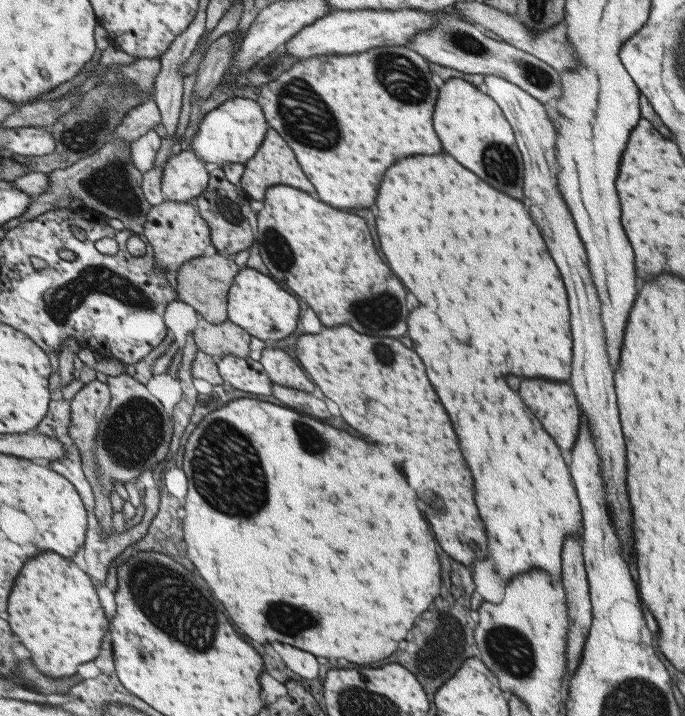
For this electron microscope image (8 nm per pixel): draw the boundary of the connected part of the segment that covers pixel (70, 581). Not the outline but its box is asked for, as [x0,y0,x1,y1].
[9,552,111,678]

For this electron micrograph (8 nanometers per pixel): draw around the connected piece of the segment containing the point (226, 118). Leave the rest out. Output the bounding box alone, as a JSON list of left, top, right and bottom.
[191,97,269,168]

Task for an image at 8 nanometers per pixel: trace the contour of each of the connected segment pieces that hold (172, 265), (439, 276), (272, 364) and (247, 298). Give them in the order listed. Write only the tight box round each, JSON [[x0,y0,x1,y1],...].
[[144,200,213,278],[377,154,571,382],[260,346,317,392],[229,267,301,342]]

